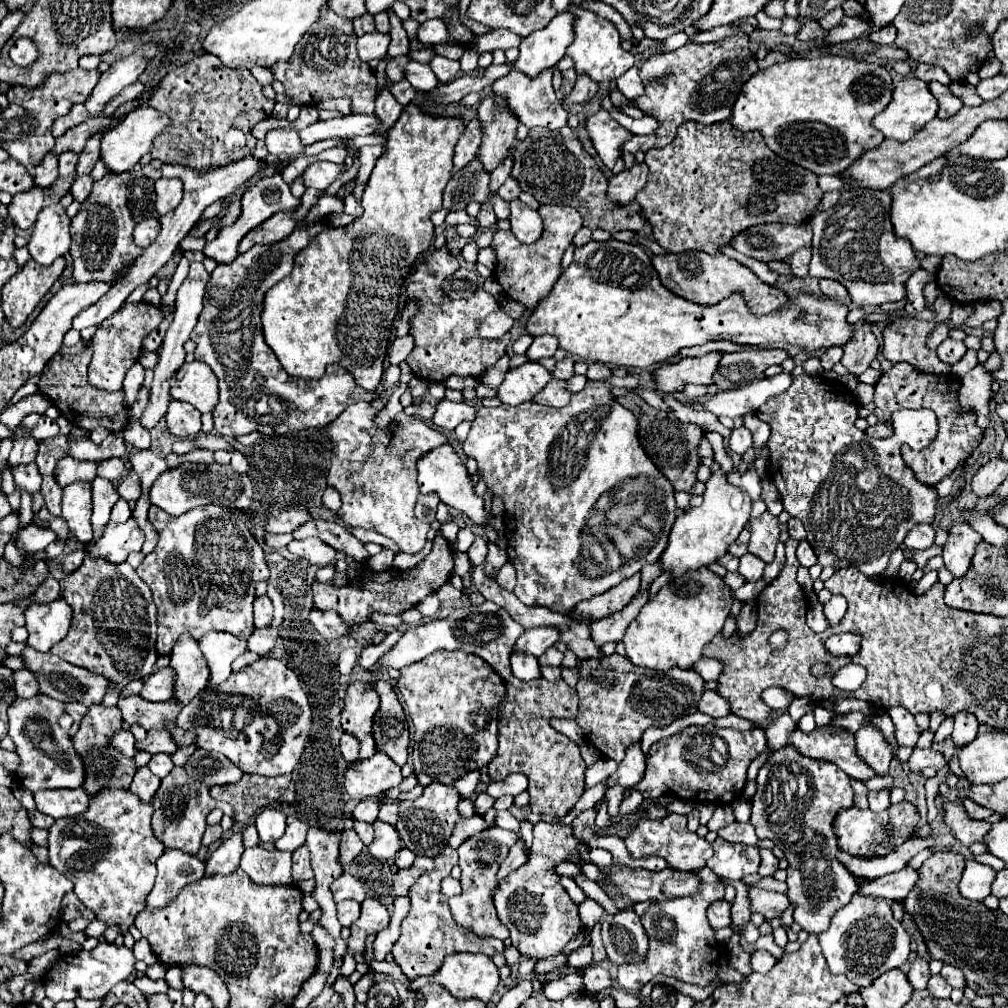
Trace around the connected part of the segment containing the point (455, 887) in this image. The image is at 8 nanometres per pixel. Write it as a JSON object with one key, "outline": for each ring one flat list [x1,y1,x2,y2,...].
{"outline":[[451,876,443,878,443,882,441,882,441,892,443,892,445,896,455,896,455,894,459,894,459,892,461,892,459,880,455,880,455,878,451,878]]}

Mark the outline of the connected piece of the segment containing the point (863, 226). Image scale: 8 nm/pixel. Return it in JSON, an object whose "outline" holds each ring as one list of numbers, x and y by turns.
{"outline":[[875,188,841,190,839,200,827,212,811,218,813,222,813,258,809,274,831,278,849,290,853,304,863,310,873,310,885,302,905,298,905,282,919,268,913,246,905,238,893,234,891,224,891,194]]}

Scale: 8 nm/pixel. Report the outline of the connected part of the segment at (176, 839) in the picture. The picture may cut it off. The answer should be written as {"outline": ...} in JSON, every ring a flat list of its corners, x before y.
{"outline":[[175,766,171,774,167,774,161,780,161,786,157,790,157,798,153,798,153,830,157,832,157,838,165,842,165,848,179,848,189,854,197,854,201,848,201,836,205,832,205,818,207,814,217,806,217,800,211,798,209,788,191,778,183,766]]}

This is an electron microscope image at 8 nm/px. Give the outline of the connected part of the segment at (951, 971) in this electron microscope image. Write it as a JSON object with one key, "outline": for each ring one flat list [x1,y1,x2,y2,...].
{"outline":[[943,966,943,970,941,970,941,976,953,986,953,988,961,988,961,990,965,990,967,988,967,982,965,982,965,976,961,974,961,970,957,970,955,966]]}

